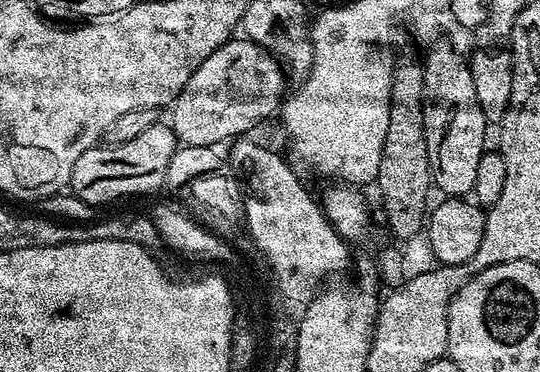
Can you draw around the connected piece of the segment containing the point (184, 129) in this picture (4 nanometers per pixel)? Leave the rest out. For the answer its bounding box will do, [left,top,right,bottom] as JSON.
[170,37,286,147]

